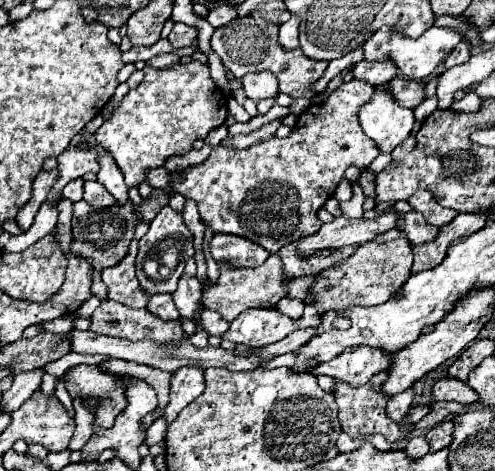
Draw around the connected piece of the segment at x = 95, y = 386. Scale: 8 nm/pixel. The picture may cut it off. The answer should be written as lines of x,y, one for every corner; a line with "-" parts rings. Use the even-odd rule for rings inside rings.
73,366
65,374
65,386
71,396
97,396
103,402
99,404
99,410
95,412
95,428
111,428
115,422
115,416
119,410
125,408
125,390
121,384
115,384
115,378
107,372
103,372
99,366

